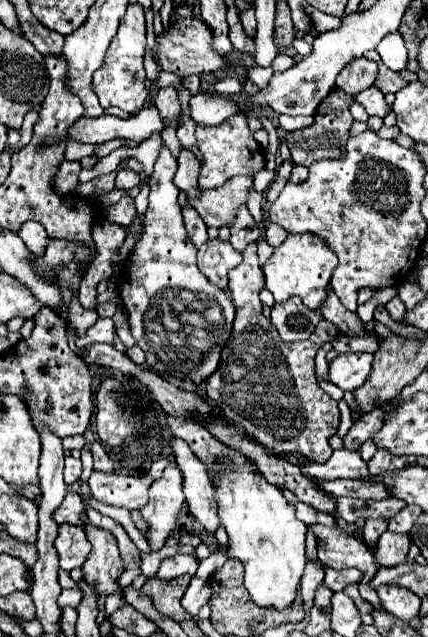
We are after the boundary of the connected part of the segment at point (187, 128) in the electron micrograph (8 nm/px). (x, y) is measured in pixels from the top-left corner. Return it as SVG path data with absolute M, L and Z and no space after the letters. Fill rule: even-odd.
M187 116L187 120L183 120L183 124L179 126L177 138L181 140L183 148L191 150L191 152L201 160L201 156L199 156L199 152L197 152L197 146L195 146L195 122L193 122L189 116Z

